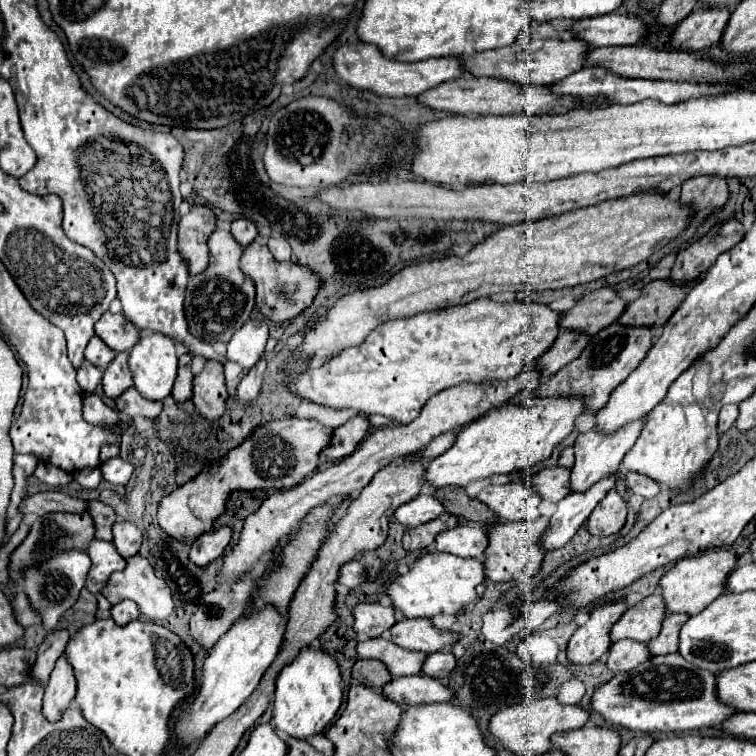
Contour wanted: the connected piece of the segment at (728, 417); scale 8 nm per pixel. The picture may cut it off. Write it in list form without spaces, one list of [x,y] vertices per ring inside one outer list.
[[[727,404],[727,406],[721,408],[721,412],[719,412],[719,434],[727,432],[735,424],[737,414],[739,414],[737,404]]]

